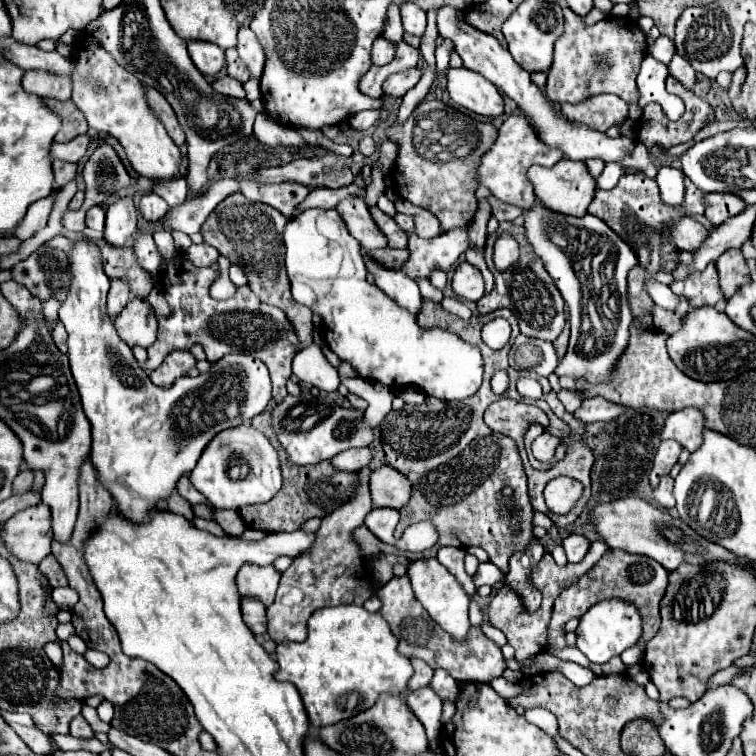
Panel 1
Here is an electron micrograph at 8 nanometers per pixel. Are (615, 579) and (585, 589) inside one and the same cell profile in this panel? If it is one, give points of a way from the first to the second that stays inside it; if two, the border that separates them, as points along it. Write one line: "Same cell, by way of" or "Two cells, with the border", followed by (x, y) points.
Same cell, by way of (600, 585)

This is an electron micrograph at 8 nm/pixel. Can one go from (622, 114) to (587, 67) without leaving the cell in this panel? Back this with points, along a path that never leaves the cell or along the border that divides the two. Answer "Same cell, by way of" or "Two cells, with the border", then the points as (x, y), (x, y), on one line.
Two cells, with the border (559, 105), (564, 102), (577, 104), (587, 97), (603, 93), (616, 94), (616, 96), (629, 103)

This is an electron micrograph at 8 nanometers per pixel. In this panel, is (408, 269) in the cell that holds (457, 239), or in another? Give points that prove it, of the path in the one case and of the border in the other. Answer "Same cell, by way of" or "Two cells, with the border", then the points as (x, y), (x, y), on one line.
Same cell, by way of (422, 263)

